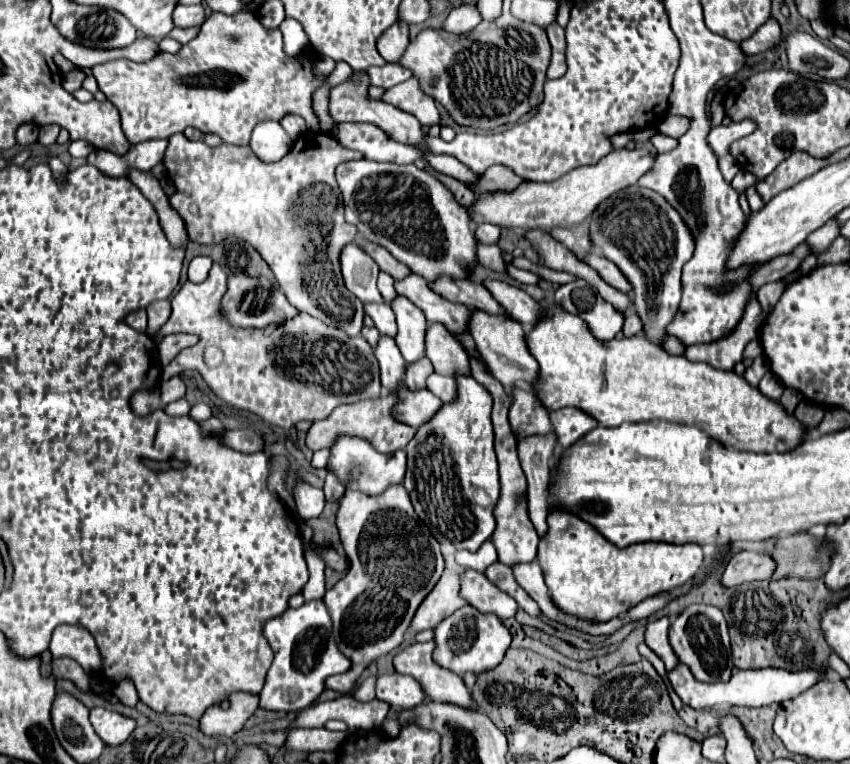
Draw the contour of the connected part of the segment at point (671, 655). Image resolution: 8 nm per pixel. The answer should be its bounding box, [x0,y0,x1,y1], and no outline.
[645,616,677,670]

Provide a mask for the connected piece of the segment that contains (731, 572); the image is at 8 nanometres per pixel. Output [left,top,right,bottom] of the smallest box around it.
[721,552,775,586]

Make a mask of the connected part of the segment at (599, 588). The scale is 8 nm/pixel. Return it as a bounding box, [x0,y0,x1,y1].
[537,512,703,622]

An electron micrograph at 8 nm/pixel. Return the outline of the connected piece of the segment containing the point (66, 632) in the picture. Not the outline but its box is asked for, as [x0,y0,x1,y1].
[49,626,101,672]

